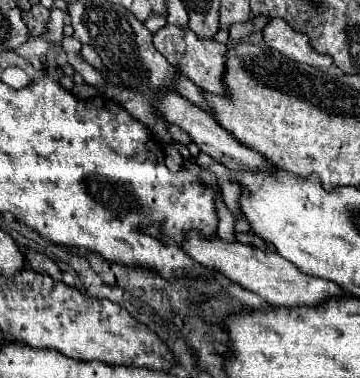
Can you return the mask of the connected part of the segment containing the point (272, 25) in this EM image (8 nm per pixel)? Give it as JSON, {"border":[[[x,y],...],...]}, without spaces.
{"border":[[[271,19],[269,25],[263,29],[263,39],[271,49],[277,49],[281,55],[293,61],[309,63],[321,69],[327,69],[333,65],[331,57],[325,57],[311,47],[309,37],[305,37],[305,33],[297,33],[297,29],[293,29],[283,19]]]}

